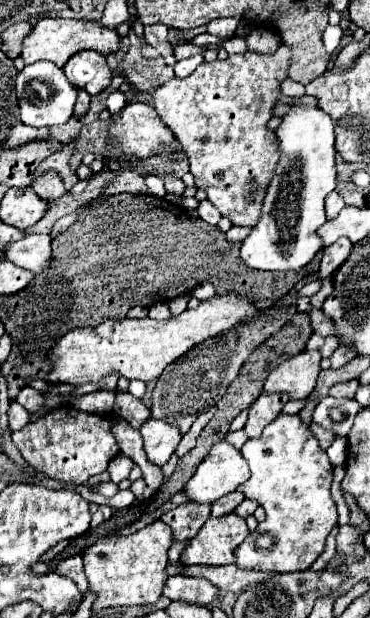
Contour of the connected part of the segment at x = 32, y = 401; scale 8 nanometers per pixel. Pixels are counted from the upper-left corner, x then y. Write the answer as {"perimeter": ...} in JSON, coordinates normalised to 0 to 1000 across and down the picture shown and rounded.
{"perimeter":[[[65,626],[65,629],[49,636],[43,649],[49,649],[59,659],[70,659],[81,668],[97,668],[97,665],[119,655],[119,642],[108,639],[108,633],[97,633],[97,629],[86,629],[86,626]]]}

